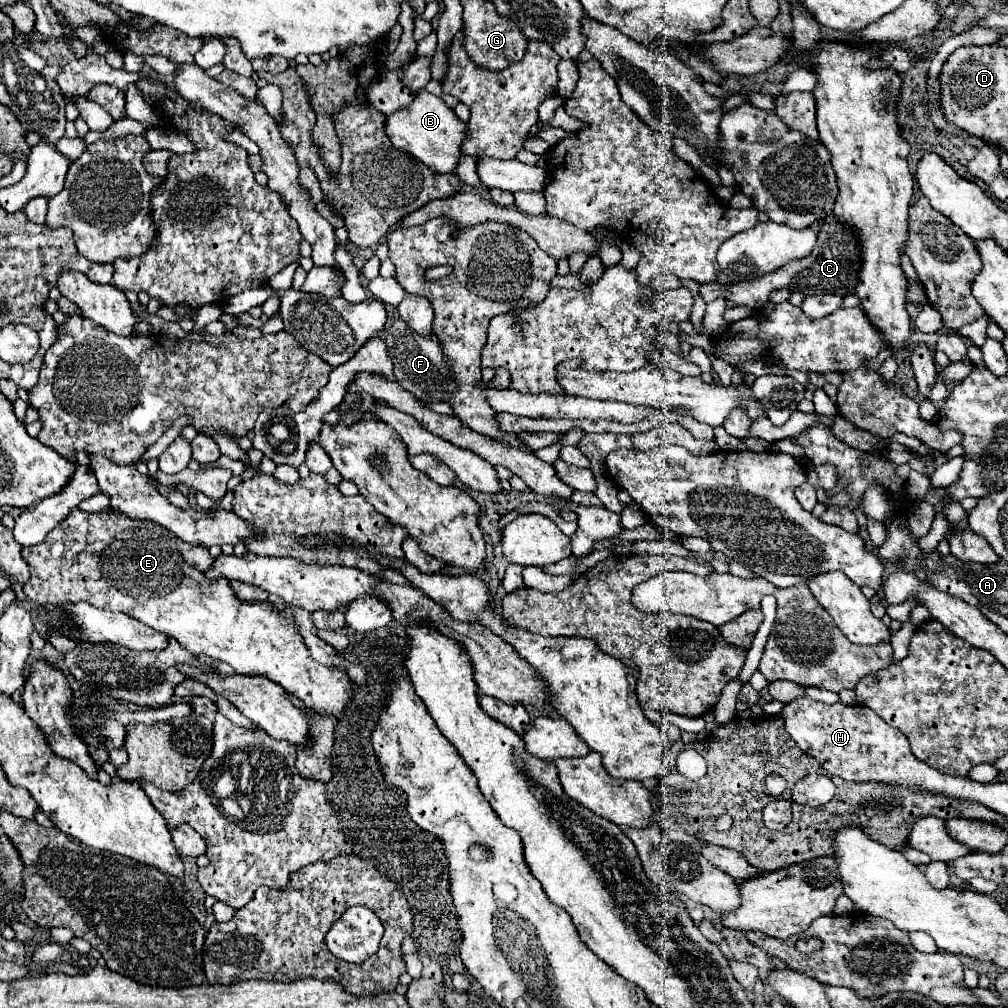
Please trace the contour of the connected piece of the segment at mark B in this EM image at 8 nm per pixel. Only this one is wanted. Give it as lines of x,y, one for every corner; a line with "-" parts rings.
422,89
414,93
414,99
408,107
386,115
386,135
398,149
408,151
432,171
452,173
460,157
460,143
466,135
466,125
440,97

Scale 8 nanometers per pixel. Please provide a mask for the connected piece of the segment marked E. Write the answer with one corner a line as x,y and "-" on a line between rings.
78,507
68,513
68,517
46,537
44,543
23,547
22,555
30,567
30,579
24,583
22,591
30,603
64,605
86,601
98,609
126,613
160,633
174,637
192,655
208,655
212,659
224,661
242,675
264,675
278,683
290,695
298,697
306,709
320,715
344,721
346,707
352,701
354,685
348,673
340,667
326,667
310,657
310,651
300,635
298,627
280,617
274,605
268,601
246,603
236,597
228,579
218,579
212,583
206,571
212,567
212,557
204,547
192,547
184,543
164,527
154,521
130,519
122,511
100,511
86,513

